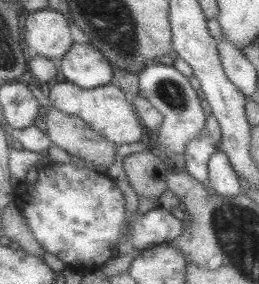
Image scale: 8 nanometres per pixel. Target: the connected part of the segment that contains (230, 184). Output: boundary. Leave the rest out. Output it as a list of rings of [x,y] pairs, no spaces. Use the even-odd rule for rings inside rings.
[[[214,151],[208,161],[208,168],[209,179],[217,195],[231,197],[242,194],[236,171],[232,168],[226,153]]]

